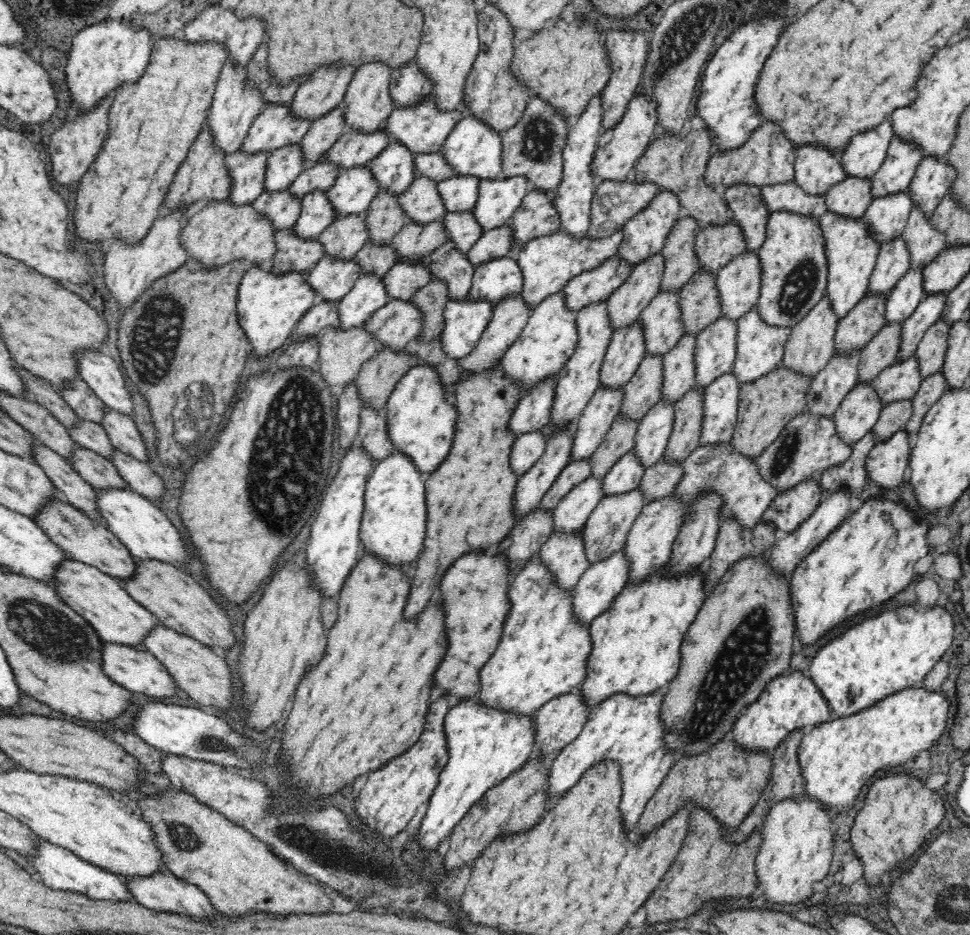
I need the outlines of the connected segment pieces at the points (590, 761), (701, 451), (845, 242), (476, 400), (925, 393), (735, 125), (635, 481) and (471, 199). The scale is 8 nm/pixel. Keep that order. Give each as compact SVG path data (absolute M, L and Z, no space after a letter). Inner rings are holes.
M666 688L658 689L643 697L630 697L624 693L589 708L588 719L580 734L568 743L549 764L548 807L554 804L594 765L616 761L620 767L622 802L620 812L626 832L634 832L646 804L660 788L664 777L673 767L678 754L664 747L664 721L660 719L660 706Z
M730 443L714 445L713 447L698 446L680 465L682 476L671 493L674 501L682 503L683 512L685 512L683 526L680 530L684 528L685 524L688 524L698 499L706 495L720 495L722 504L720 504L721 508L719 509L721 510L719 520L721 523L733 520L743 530L754 531L756 526L762 523L762 516L770 508L770 503L777 497L776 489L772 485L768 485L758 475L755 460L734 451L734 447L730 446Z
M826 211L819 220L824 237L824 253L828 261L828 274L825 296L832 306L835 317L840 320L848 316L865 297L869 278L876 266L878 243L870 237L864 218L846 219Z
M500 364L485 373L472 373L457 384L454 405L458 424L454 446L446 460L424 482L428 510L426 542L406 602L406 620L426 608L438 582L458 556L478 550L482 550L482 554L489 552L513 530L514 493L519 478L514 475L509 461L515 438L506 428L520 399L518 385L504 377Z
M941 372L926 377L921 381L918 392L913 396L912 414L910 420L905 424L904 431L912 439L920 430L922 419L928 414L930 408L945 393L946 381Z
M762 16L760 20L745 22L716 50L701 79L700 95L696 103L697 115L710 133L712 153L725 153L741 147L762 124L756 102L754 84L761 76L767 57L777 46L781 33L791 20Z
M628 451L603 478L602 498L623 495L638 489L644 471L634 451Z
M474 176L454 177L437 184L437 191L442 197L445 211L461 213L472 210L478 200L479 184L480 181Z

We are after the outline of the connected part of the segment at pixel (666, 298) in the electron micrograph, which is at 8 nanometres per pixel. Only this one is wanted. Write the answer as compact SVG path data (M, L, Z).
M659 291L642 312L638 323L644 335L644 358L663 356L682 337L678 294Z

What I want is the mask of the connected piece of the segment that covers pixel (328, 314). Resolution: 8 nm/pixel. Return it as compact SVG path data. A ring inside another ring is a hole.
M320 300L298 322L293 330L298 335L297 341L316 339L324 329L338 329L339 319L336 315L336 303Z

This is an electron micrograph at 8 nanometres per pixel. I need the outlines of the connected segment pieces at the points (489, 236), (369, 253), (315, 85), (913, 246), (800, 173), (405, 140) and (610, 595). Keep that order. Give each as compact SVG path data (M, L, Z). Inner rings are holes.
M506 224L484 231L466 255L476 270L485 262L505 257L510 248L512 248L512 227Z
M367 241L354 260L358 263L359 275L366 273L383 279L396 264L396 253L391 245L374 245L372 241Z
M350 66L316 70L293 96L290 104L293 119L304 119L312 124L340 107L355 72Z
M913 207L910 211L901 237L908 249L910 269L923 270L945 249L944 235L930 225L926 215L918 207Z
M812 145L796 150L794 171L794 182L810 197L824 197L835 184L846 178L840 156Z
M429 96L416 108L394 109L382 127L390 142L400 142L400 145L406 146L406 149L414 156L438 153L455 124L470 115L470 110L463 106L460 110L454 110L454 112L441 112L435 108L434 100Z
M623 550L606 560L590 565L580 578L574 594L572 594L572 617L574 617L574 621L588 629L594 619L597 619L598 616L607 611L607 608L610 608L615 596L624 590L629 571L630 565L626 561Z

